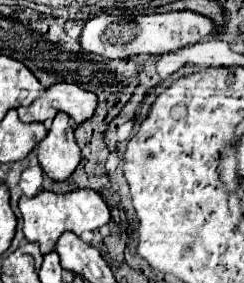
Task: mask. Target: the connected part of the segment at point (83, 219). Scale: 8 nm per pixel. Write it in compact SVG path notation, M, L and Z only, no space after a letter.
M75 189L69 193L41 191L39 195L35 195L31 199L21 197L19 211L23 215L23 233L25 233L27 241L37 241L41 245L43 255L47 255L55 249L59 237L65 231L73 231L75 235L81 235L85 231L97 231L103 225L111 223L111 213L109 213L107 203L93 189Z

